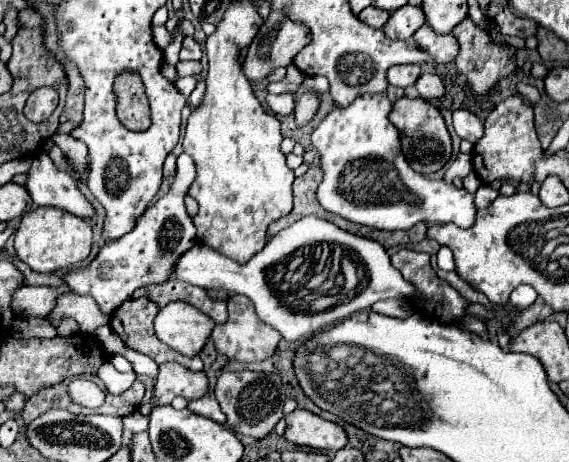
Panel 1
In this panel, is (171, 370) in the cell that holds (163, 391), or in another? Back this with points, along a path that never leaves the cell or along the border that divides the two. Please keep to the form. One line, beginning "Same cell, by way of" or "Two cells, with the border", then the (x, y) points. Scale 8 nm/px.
Same cell, by way of (169, 381)

